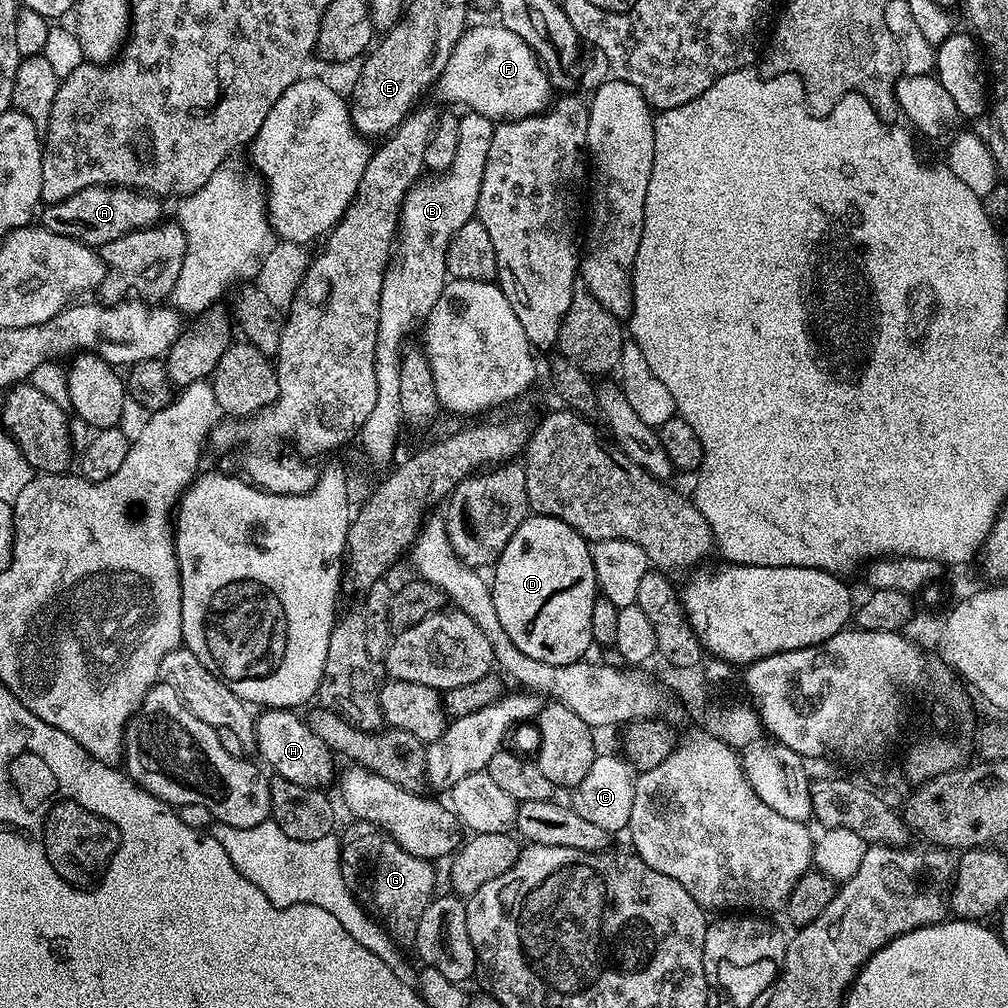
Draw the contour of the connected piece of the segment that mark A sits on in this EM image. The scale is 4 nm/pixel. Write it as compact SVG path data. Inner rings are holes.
M115 186L87 188L78 190L78 194L62 202L47 205L39 213L38 220L46 230L54 234L72 236L86 245L99 246L114 238L137 232L140 228L150 228L153 224L161 223L160 204L157 197L143 190Z

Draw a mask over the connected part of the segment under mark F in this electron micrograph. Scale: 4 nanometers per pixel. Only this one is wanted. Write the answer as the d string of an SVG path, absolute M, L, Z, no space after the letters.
M499 22L480 24L477 28L472 26L462 34L450 54L450 62L446 62L446 70L442 70L439 88L450 103L465 104L465 109L488 116L494 122L535 116L549 107L554 96L552 81L548 79L544 65L540 63L536 53L530 50L530 46L526 46L526 42L522 42L522 38L518 38L518 34L514 34L514 30L506 30Z

